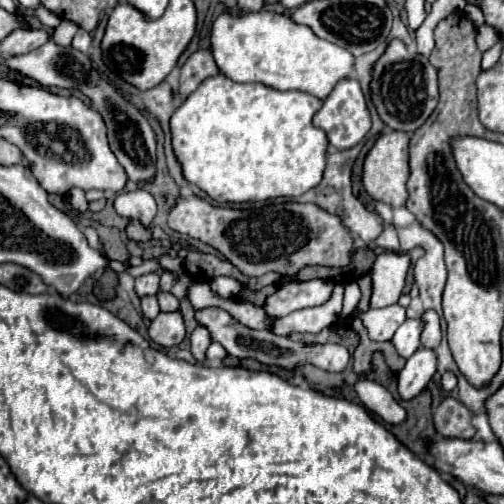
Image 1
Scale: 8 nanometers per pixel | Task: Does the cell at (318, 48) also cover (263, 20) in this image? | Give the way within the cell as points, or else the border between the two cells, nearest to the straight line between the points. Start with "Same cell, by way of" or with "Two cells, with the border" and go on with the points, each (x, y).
Same cell, by way of (290, 39)

